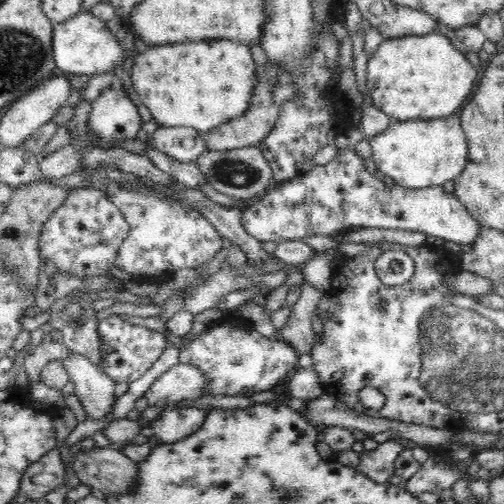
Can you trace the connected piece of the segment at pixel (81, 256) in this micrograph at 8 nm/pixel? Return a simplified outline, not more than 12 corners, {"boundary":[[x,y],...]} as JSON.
{"boundary":[[74,188],[38,250],[56,271],[111,276],[129,222],[96,188]]}

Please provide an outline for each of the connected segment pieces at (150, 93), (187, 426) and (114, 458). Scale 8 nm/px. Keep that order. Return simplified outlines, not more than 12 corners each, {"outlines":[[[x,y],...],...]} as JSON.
{"outlines":[[[147,47],[130,79],[159,127],[207,134],[242,117],[251,48]],[[164,409],[149,433],[162,443],[188,438],[206,420],[208,410]],[[109,447],[80,450],[73,472],[105,494],[136,488],[138,463]]]}

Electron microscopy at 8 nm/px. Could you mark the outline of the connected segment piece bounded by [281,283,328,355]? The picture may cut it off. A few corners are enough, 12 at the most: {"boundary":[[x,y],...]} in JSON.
{"boundary":[[304,283],[290,307],[283,341],[300,355],[310,354],[317,333],[312,317],[322,288]]}

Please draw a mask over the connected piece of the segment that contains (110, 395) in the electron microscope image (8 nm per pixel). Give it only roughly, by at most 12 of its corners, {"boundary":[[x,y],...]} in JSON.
{"boundary":[[76,352],[60,361],[87,418],[106,418],[114,380]]}

